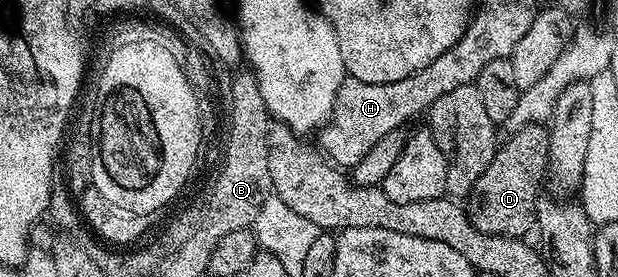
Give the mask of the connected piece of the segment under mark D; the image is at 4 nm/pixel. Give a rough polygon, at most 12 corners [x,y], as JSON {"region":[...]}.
{"region":[[546,124],[505,137],[468,197],[484,234],[535,227]]}

